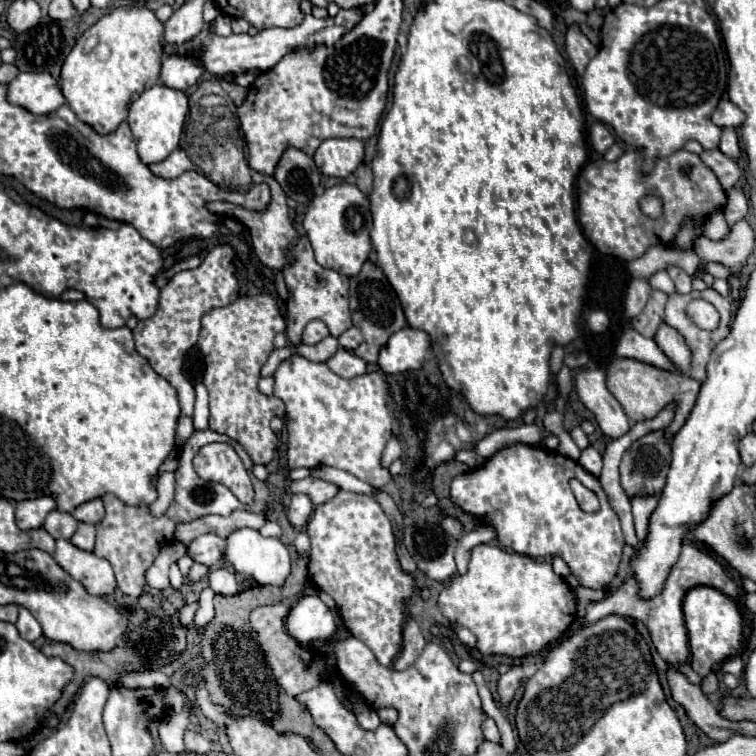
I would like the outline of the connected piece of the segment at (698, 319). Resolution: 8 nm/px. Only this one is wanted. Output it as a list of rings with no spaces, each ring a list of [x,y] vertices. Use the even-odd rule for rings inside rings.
[[[702,298],[692,300],[688,304],[688,308],[686,308],[686,314],[702,330],[716,330],[718,328],[718,322],[720,322],[718,310],[710,302],[706,302]]]

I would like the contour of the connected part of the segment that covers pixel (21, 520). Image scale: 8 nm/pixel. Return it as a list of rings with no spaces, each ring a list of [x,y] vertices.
[[[50,496],[22,500],[16,504],[16,524],[20,530],[42,528],[48,512],[52,512],[54,508],[56,508],[56,502]]]

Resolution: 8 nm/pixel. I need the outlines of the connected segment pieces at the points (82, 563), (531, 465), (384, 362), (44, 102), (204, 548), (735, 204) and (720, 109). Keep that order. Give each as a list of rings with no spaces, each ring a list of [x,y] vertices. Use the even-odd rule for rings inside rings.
[[[56,540],[54,560],[78,580],[88,594],[108,596],[116,590],[116,578],[108,560],[98,558],[94,552],[84,552],[76,548],[70,540]]]
[[[528,444],[502,448],[484,466],[454,478],[450,492],[462,510],[476,514],[482,522],[498,530],[500,544],[532,558],[560,556],[580,586],[604,588],[618,572],[624,548],[618,516],[608,504],[598,478],[558,452]],[[572,478],[580,480],[598,496],[600,512],[586,514],[580,510],[570,490]]]
[[[406,326],[396,332],[396,336],[390,336],[388,344],[380,350],[378,366],[386,374],[422,370],[430,356],[430,348],[432,340],[426,332]]]
[[[20,72],[12,82],[8,82],[6,98],[10,104],[36,116],[50,114],[66,102],[60,86],[46,72]]]
[[[200,534],[188,544],[188,554],[194,562],[200,562],[204,566],[216,566],[220,562],[224,550],[224,540],[216,534]]]
[[[730,188],[728,192],[728,204],[726,204],[726,222],[732,226],[738,220],[748,216],[748,198],[744,194],[744,190],[740,188]]]
[[[724,98],[716,106],[716,110],[712,114],[712,122],[720,128],[726,128],[726,126],[738,128],[744,122],[744,112],[736,104],[732,104],[728,98]]]

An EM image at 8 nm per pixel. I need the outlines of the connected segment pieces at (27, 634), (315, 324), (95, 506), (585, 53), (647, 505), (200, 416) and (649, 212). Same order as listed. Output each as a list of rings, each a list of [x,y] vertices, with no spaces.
[[[20,608],[20,616],[18,616],[18,622],[16,622],[16,628],[18,628],[20,636],[24,640],[28,640],[28,642],[36,642],[42,636],[40,624],[36,622],[36,618],[26,608]]]
[[[312,320],[312,322],[308,322],[306,328],[304,328],[302,342],[304,342],[304,344],[318,344],[318,342],[324,340],[328,334],[330,334],[330,332],[328,332],[328,328],[326,328],[324,322]]]
[[[100,498],[84,502],[72,512],[72,516],[78,522],[84,522],[84,524],[98,524],[104,518],[104,504],[102,504]]]
[[[572,24],[568,26],[568,32],[566,32],[566,54],[574,66],[574,70],[582,76],[584,74],[584,68],[588,66],[588,62],[596,56],[598,52],[598,46],[594,46],[582,32],[580,32],[580,26],[578,24]]]
[[[660,494],[648,496],[648,500],[632,500],[632,514],[634,514],[636,534],[640,538],[640,544],[644,542],[644,536],[648,534],[648,518],[650,518],[652,510],[656,508],[658,498],[660,498]]]
[[[204,384],[196,386],[196,406],[194,406],[194,428],[208,428],[208,392]]]
[[[648,194],[640,200],[640,210],[642,214],[646,214],[648,218],[658,218],[662,216],[662,198],[660,196],[654,196],[654,194]]]

